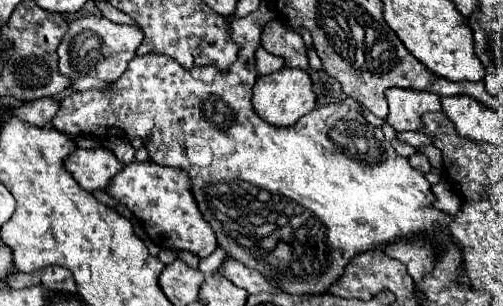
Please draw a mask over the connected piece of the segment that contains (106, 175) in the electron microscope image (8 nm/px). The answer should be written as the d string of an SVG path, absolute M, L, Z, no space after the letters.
M76 148L76 152L66 160L66 168L84 190L96 192L106 190L124 164L118 162L118 158L106 148Z

